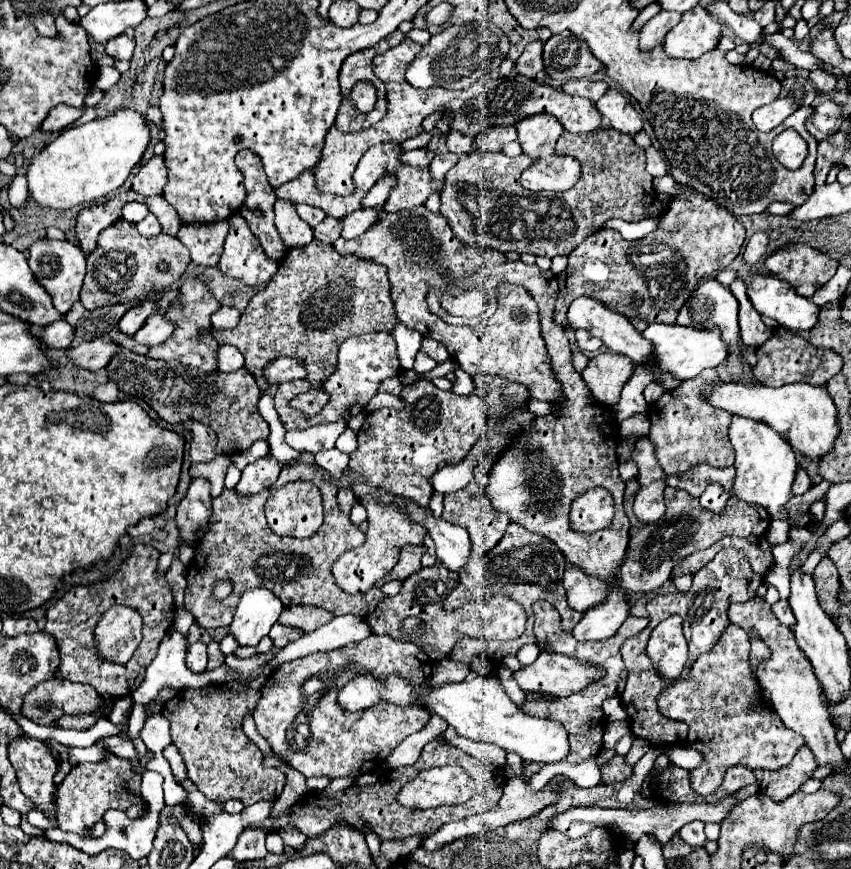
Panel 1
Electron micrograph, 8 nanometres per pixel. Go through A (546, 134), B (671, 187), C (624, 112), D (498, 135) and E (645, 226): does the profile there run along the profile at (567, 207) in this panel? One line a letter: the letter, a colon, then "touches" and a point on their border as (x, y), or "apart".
A: touches (566, 155)
B: touches (653, 186)
C: touches (618, 132)
D: touches (491, 152)
E: touches (625, 220)

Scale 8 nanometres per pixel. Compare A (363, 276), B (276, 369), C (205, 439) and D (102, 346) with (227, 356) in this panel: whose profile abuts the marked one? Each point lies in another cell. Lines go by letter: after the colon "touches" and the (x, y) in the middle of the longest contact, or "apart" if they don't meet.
A: touches (237, 350)
B: apart
C: apart
D: apart

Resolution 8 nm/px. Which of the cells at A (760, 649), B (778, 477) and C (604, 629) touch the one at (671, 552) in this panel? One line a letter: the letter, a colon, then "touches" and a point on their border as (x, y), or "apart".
A: apart
B: touches (754, 503)
C: touches (624, 592)

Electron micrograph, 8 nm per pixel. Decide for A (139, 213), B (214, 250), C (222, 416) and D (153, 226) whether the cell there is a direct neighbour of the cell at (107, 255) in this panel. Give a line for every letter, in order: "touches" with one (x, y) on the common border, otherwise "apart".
A: touches (129, 220)
B: touches (185, 246)
C: apart
D: touches (146, 236)

